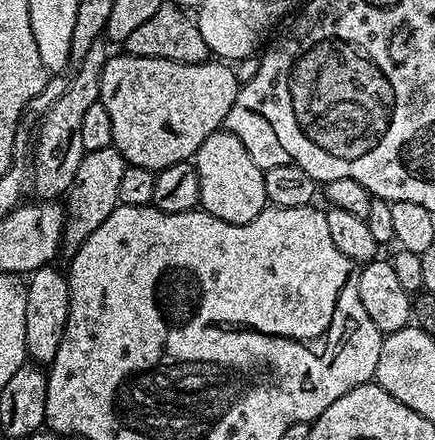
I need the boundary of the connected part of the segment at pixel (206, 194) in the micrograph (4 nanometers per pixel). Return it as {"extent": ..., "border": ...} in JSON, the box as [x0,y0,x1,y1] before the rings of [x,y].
{"extent":[195,128,265,224],"border":[[[222,128],[207,136],[207,140],[199,144],[195,165],[199,176],[199,206],[211,216],[227,220],[231,224],[247,224],[265,209],[265,171],[257,167],[251,156],[247,156],[247,148],[239,144],[239,136],[235,136],[230,130]]]}

